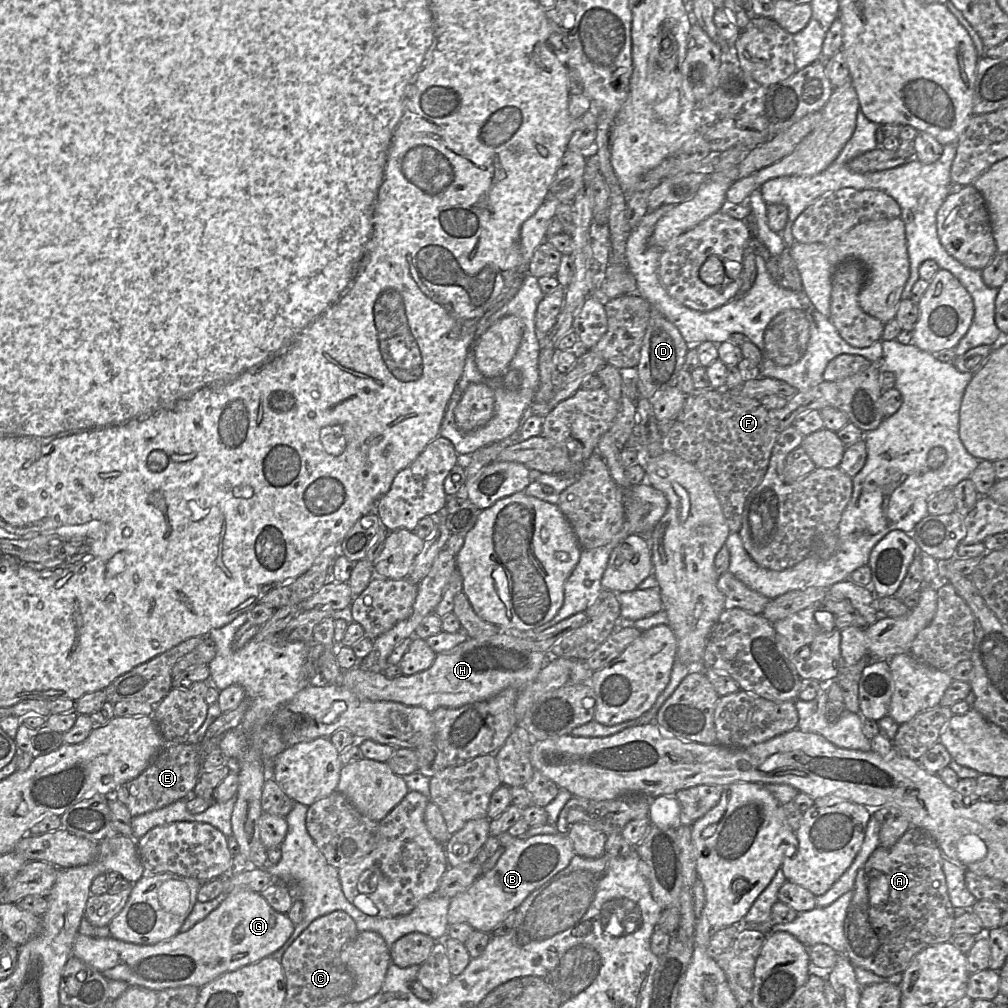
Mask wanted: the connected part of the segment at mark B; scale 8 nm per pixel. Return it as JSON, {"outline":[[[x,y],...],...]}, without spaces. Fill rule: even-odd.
{"outline":[[[540,834],[521,839],[513,837],[504,847],[496,865],[480,875],[471,886],[450,901],[448,924],[468,923],[475,930],[489,933],[527,896],[568,866],[575,851],[567,834]]]}

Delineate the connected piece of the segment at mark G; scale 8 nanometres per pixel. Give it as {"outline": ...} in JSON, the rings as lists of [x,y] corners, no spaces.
{"outline":[[[249,888],[224,894],[220,905],[187,932],[154,945],[137,945],[114,937],[78,934],[72,956],[84,961],[108,980],[119,980],[159,992],[180,986],[201,988],[227,972],[272,956],[293,934],[295,924],[275,911],[266,899]]]}

